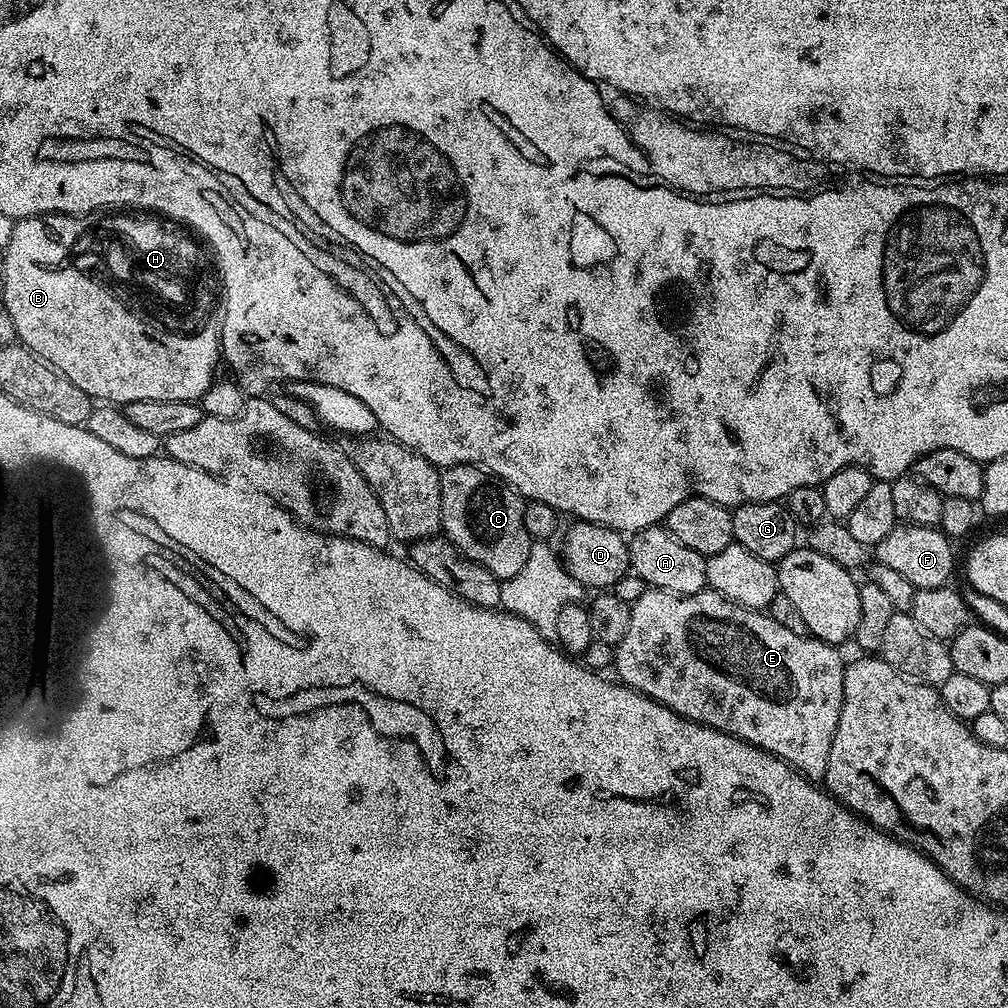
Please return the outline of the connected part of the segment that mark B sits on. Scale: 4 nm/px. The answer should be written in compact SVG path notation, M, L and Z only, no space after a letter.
M53 212L47 216L27 216L25 220L18 220L14 223L14 239L3 249L2 262L6 266L6 286L2 289L2 298L6 302L6 310L10 310L10 318L14 318L14 330L19 343L31 350L34 355L52 365L57 372L61 372L78 390L82 390L93 401L107 402L112 406L123 406L130 402L142 402L143 400L169 400L170 402L182 402L183 400L199 401L204 397L207 390L217 379L216 367L221 367L222 353L220 351L220 336L200 336L200 340L160 340L160 336L152 336L152 332L144 332L120 304L112 304L100 288L92 288L84 276L76 276L76 272L64 272L60 268L60 256L68 252L68 244L72 244L72 236L80 232L80 224L76 224L76 216L63 216L60 212Z

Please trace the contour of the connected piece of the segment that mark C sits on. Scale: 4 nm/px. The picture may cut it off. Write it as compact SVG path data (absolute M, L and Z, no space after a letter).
M455 464L452 468L446 468L440 474L440 522L442 532L447 539L466 558L478 562L490 574L494 574L500 581L514 578L518 570L526 562L530 554L532 537L526 534L526 522L522 522L525 501L520 493L502 480L497 480L490 472L476 467L475 464Z

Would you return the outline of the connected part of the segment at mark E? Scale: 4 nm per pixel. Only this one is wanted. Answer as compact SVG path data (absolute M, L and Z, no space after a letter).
M648 588L633 602L630 610L630 627L626 630L626 638L615 645L616 672L623 683L629 688L634 688L644 696L649 696L659 704L665 704L678 715L693 720L696 724L704 724L708 728L716 728L719 732L725 732L731 736L737 736L739 740L745 740L747 744L753 744L756 748L766 750L774 754L780 760L786 760L793 768L804 773L809 780L820 782L824 779L826 762L830 758L830 742L834 742L834 730L838 730L838 718L842 714L842 702L844 701L844 669L846 660L840 657L841 649L817 640L811 634L794 634L794 630L786 630L782 622L774 622L771 614L754 608L743 608L742 605L727 600L722 594L711 590L705 590L689 596L679 596L673 592L667 592L661 588Z

